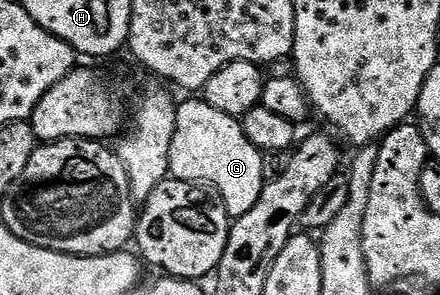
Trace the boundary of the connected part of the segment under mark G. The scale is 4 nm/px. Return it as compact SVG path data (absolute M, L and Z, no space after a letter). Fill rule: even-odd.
M188 98L176 109L168 171L175 179L211 186L232 218L254 210L254 202L258 202L266 183L264 153L246 138L243 123L235 116L222 114L222 110L214 110L200 98Z

